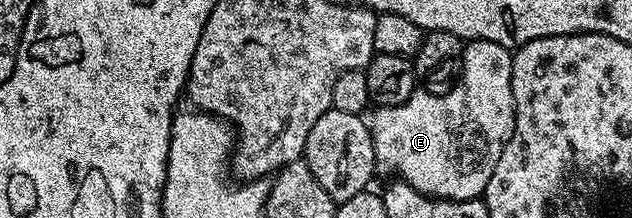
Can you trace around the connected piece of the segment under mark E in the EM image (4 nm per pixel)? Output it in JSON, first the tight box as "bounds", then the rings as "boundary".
{"bounds":[368,40,517,200],"boundary":[[[471,40],[465,45],[465,51],[459,57],[461,64],[461,77],[457,80],[454,88],[449,88],[446,92],[441,92],[436,96],[433,92],[421,92],[415,90],[407,102],[399,106],[387,106],[386,108],[374,107],[373,120],[368,121],[369,133],[373,139],[373,149],[377,159],[376,171],[386,172],[389,178],[400,178],[404,184],[410,184],[415,190],[419,190],[425,196],[434,196],[437,200],[476,200],[482,195],[491,182],[491,174],[495,170],[495,162],[499,162],[501,151],[504,149],[506,140],[509,140],[515,130],[515,118],[517,117],[515,98],[511,90],[511,66],[513,65],[513,52],[510,49],[499,46],[490,40]]]}

